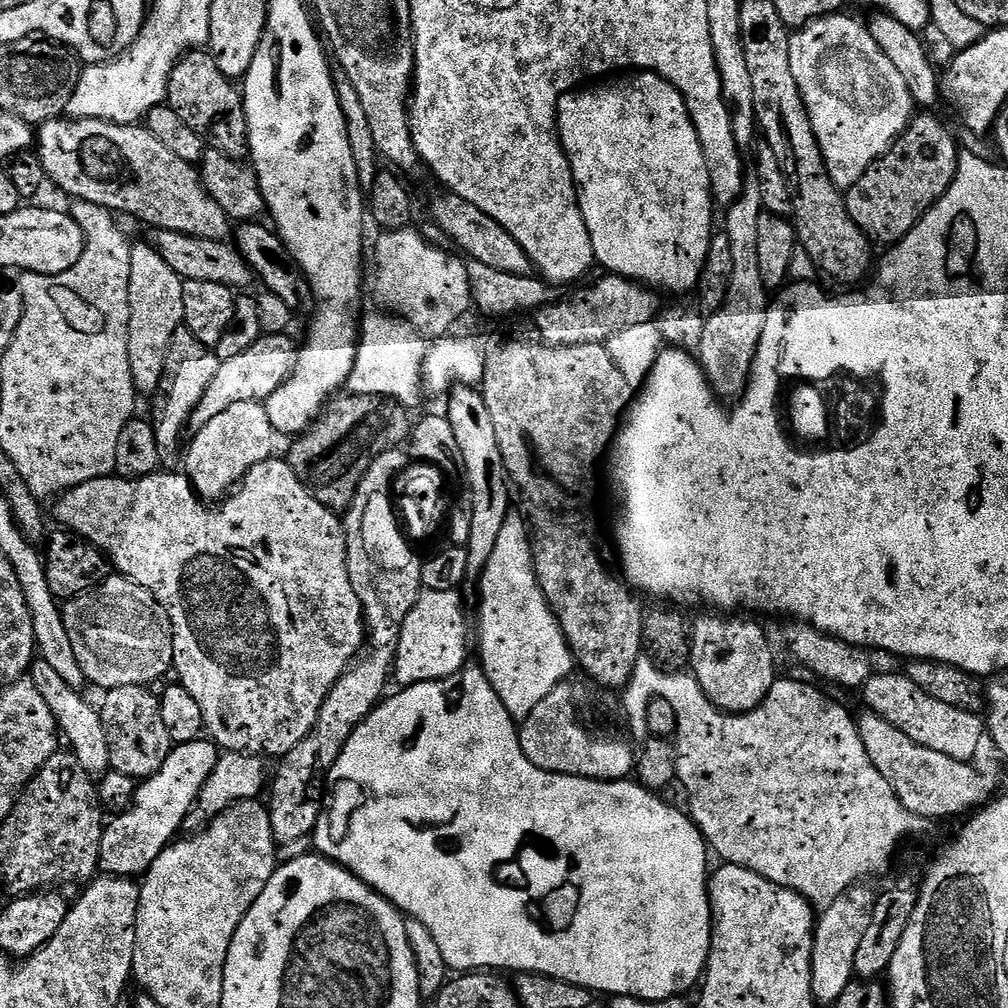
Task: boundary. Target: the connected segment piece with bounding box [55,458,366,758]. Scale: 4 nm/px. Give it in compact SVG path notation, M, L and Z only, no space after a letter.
M284 458L258 462L258 466L245 474L235 491L215 506L200 499L187 475L179 471L164 471L157 470L152 475L137 480L125 480L123 476L113 474L82 482L55 501L56 520L60 523L57 525L75 532L87 544L102 550L119 575L150 590L150 594L154 594L154 598L158 598L160 605L168 611L174 630L174 672L175 675L180 675L179 687L185 688L190 698L198 702L207 735L216 747L224 752L250 752L253 756L282 758L290 750L294 750L294 746L298 746L298 742L302 742L306 734L310 734L328 692L340 681L344 672L352 667L366 644L364 607L360 605L348 573L348 538L344 534L344 524L336 517L339 515L333 509L312 496L312 492L298 478L298 474L294 474Z

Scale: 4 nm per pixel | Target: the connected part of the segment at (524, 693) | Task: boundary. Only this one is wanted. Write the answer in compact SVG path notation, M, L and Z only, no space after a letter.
M509 511L506 522L502 526L502 534L500 541L494 546L494 554L490 554L490 562L484 567L483 572L478 577L480 583L480 660L479 663L484 669L486 678L490 678L490 686L494 686L494 690L498 694L498 698L502 698L502 706L506 706L506 710L510 710L510 714L516 717L517 721L523 722L528 717L530 710L534 710L534 706L538 706L538 702L542 702L542 698L546 698L546 694L550 694L550 690L554 690L560 684L565 683L569 679L572 668L574 672L574 657L570 646L566 642L566 638L560 629L560 623L556 620L556 615L552 613L552 607L546 602L546 598L540 589L540 583L536 577L536 571L532 565L532 541L530 539L530 529L526 523L525 517L519 511Z

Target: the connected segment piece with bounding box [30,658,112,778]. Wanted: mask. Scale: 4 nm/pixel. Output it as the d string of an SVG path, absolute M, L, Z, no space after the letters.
M39 658L33 660L30 678L36 683L38 690L42 690L42 698L46 698L46 702L54 714L57 729L62 733L63 739L64 736L68 739L67 747L78 757L84 769L93 778L103 776L112 768L110 746L106 742L106 730L102 726L102 718L94 704L92 708L91 702L83 696L85 693L70 686L70 682L66 682L62 678L62 674L58 674L58 670L54 670L54 666L50 666L50 662Z

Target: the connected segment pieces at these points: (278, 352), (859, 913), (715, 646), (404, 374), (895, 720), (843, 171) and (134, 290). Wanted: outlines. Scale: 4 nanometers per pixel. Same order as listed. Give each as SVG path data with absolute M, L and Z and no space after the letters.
M262 334L250 350L238 354L238 358L221 360L218 374L214 374L214 382L202 396L202 402L194 408L194 414L188 420L188 428L195 430L206 426L210 418L222 414L229 406L238 406L238 402L263 402L287 383L287 381L296 373L300 362L300 353L298 344L291 340L291 335L281 334L270 336Z
M857 882L849 886L829 908L819 913L814 932L814 950L812 951L812 995L817 1005L835 1005L837 998L846 990L856 976L854 958L858 955L858 946L870 927L870 918L874 918L877 889L867 888L867 883Z
M740 614L704 615L708 616L702 617L690 628L691 675L695 676L715 708L733 714L752 712L770 694L778 679L772 644L768 641L763 626L752 621L755 619Z
M395 314L383 315L363 317L356 362L346 385L347 391L353 396L386 396L415 410L424 388L424 359L429 341L410 321Z
M878 672L865 684L862 695L867 704L865 707L869 711L883 717L902 730L912 741L927 746L930 750L937 750L959 761L971 763L976 758L974 756L982 742L984 743L986 726L977 713L955 710L946 706L944 702L930 698L928 694L919 690L906 674Z
M844 15L821 16L792 41L794 76L800 86L804 104L808 107L808 116L812 119L828 167L828 177L841 190L854 187L862 174L866 174L868 167L892 149L892 144L914 119L914 97L906 78L898 72L898 66L886 58L865 25L863 28L854 17Z
M151 243L132 244L130 254L130 326L128 327L128 353L130 370L137 393L155 394L166 370L166 354L174 334L184 322L184 281L158 254Z

